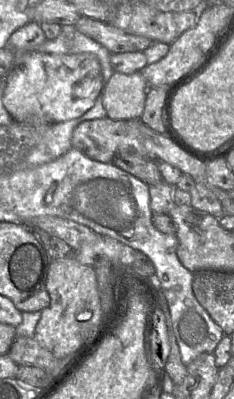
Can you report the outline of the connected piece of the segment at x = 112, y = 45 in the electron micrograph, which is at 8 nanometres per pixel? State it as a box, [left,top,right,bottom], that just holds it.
[75,16,154,54]

